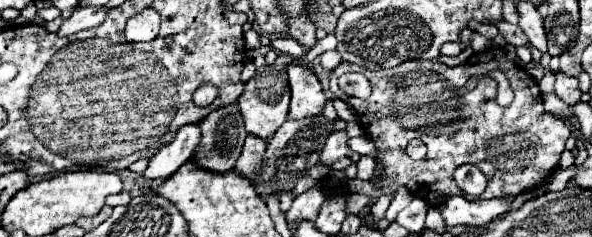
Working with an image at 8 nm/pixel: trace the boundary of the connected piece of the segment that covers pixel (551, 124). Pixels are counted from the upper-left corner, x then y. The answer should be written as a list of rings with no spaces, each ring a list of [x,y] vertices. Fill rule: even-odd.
[[[404,61],[398,67],[380,69],[380,71],[364,71],[364,75],[372,83],[372,95],[366,101],[344,95],[344,91],[338,87],[338,77],[342,73],[338,69],[334,69],[330,75],[330,91],[334,97],[346,99],[356,109],[362,127],[376,143],[376,147],[380,151],[378,161],[384,165],[384,177],[394,181],[392,187],[384,187],[384,193],[394,195],[394,189],[398,185],[404,185],[416,197],[426,199],[430,205],[440,205],[442,199],[448,199],[452,195],[464,195],[458,189],[458,185],[452,185],[452,173],[462,163],[474,163],[488,177],[488,187],[482,195],[478,195],[478,197],[464,195],[466,199],[474,201],[474,199],[518,195],[522,191],[528,191],[528,189],[548,181],[552,169],[560,161],[560,153],[564,151],[564,143],[572,133],[570,125],[566,125],[562,119],[554,117],[552,113],[544,111],[538,83],[532,75],[528,75],[528,71],[524,71],[522,67],[516,65],[512,71],[504,71],[504,73],[506,73],[510,87],[514,91],[514,101],[508,107],[502,107],[496,103],[496,87],[498,85],[486,73],[478,75],[478,85],[474,91],[460,91],[460,87],[464,87],[464,85],[454,83],[450,67],[444,63],[438,63],[438,61]],[[414,137],[422,139],[424,145],[428,147],[426,157],[420,161],[412,161],[406,155],[406,145]]]

